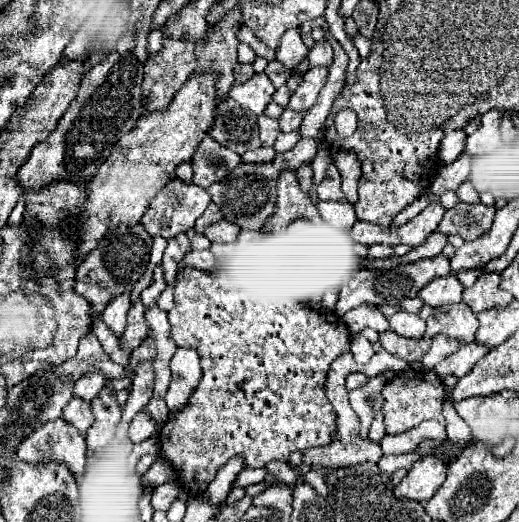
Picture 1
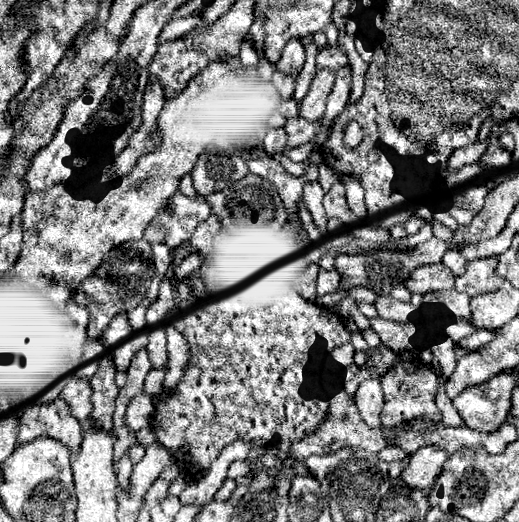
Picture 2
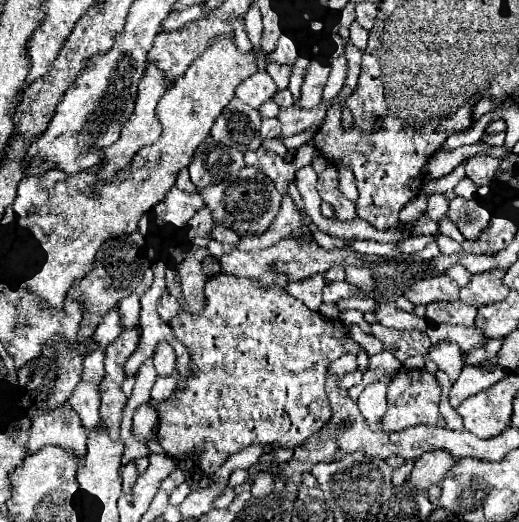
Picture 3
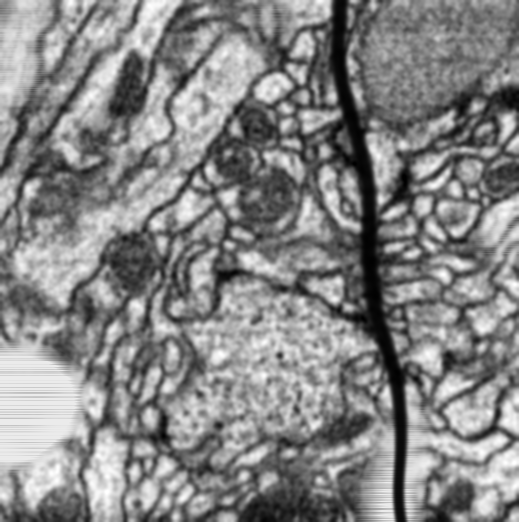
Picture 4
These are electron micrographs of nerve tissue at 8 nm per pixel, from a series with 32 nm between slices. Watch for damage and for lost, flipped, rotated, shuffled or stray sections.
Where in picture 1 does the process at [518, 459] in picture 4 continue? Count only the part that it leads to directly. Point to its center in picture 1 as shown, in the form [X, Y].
[481, 492]

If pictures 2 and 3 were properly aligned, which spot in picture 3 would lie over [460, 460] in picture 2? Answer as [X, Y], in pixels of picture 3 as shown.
[463, 466]

